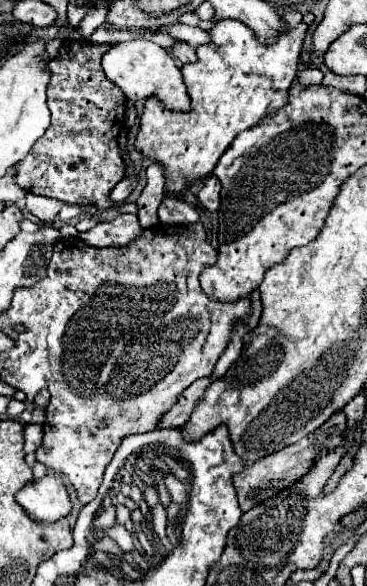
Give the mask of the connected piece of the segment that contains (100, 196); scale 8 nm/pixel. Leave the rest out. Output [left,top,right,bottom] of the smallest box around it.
[17,39,125,209]

